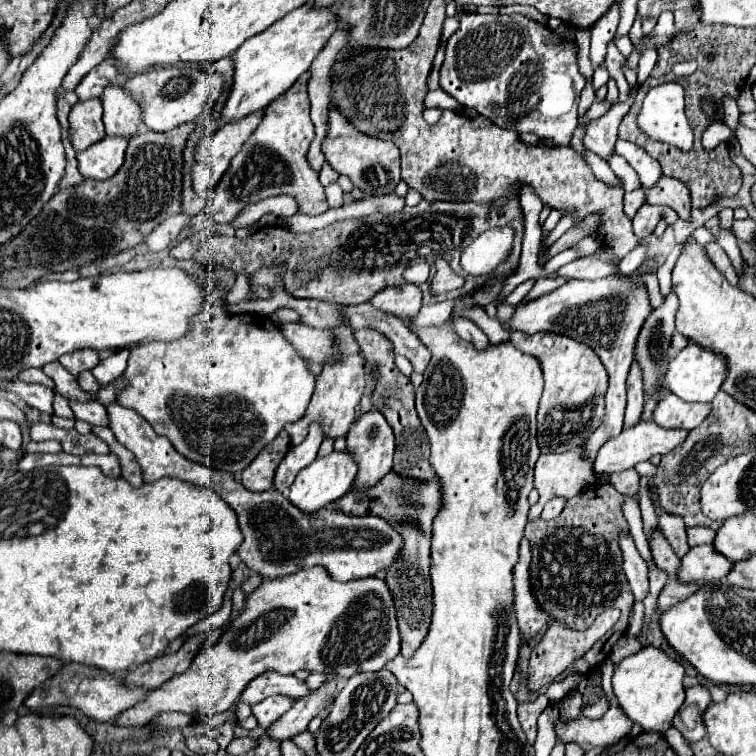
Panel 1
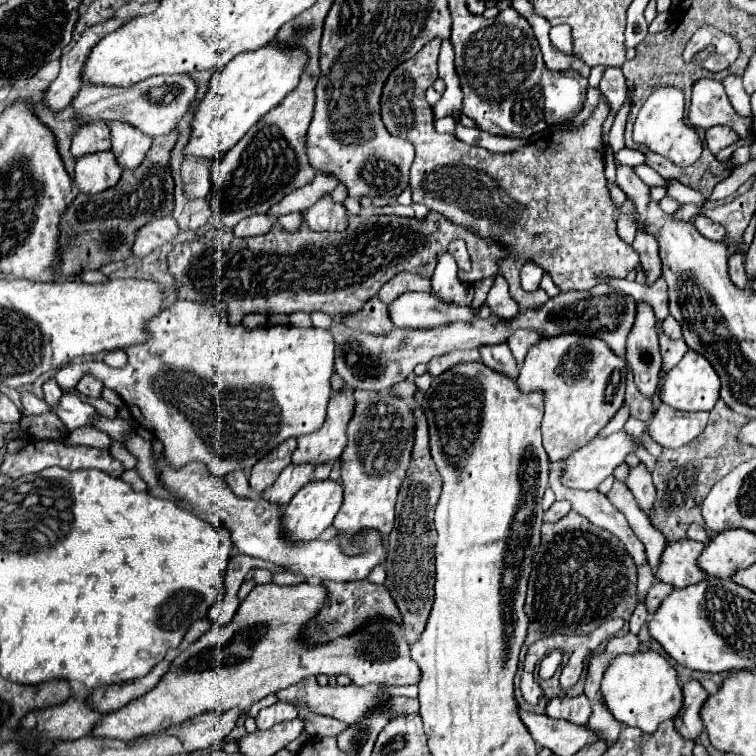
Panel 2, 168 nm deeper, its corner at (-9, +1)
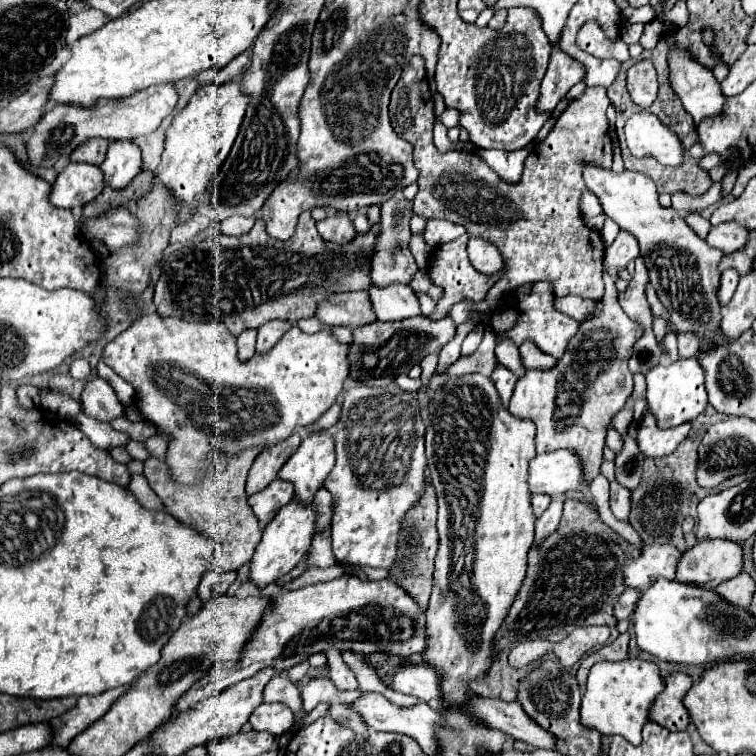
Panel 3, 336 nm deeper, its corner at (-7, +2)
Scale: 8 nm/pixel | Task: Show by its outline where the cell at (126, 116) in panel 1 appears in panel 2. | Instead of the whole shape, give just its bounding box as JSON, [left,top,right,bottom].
[110,122,152,168]

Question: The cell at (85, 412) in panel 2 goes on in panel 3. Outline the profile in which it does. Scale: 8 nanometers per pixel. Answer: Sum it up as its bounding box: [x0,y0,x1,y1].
[74,413,130,449]

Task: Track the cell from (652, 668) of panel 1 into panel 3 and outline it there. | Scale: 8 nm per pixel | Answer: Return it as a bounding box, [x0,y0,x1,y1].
[580,659,662,745]

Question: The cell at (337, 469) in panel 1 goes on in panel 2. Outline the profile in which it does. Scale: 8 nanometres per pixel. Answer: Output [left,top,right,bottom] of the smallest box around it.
[284,478,344,540]

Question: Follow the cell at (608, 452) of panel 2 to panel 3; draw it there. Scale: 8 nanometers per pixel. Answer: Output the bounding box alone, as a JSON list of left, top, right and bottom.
[528,451,586,495]

